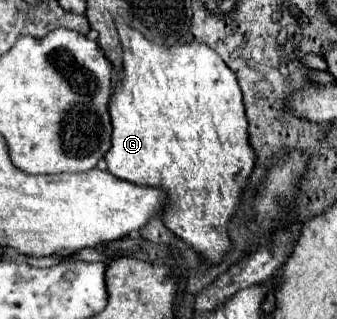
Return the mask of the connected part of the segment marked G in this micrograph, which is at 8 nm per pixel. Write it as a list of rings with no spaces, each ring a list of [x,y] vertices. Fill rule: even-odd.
[[[116,18],[116,28],[118,28],[118,36],[120,36],[120,46],[122,46],[122,68],[120,68],[120,82],[114,84],[112,88],[112,96],[110,96],[110,118],[112,118],[112,148],[108,150],[108,154],[104,156],[108,162],[108,170],[128,182],[134,184],[142,184],[142,186],[156,186],[166,190],[168,200],[166,200],[166,210],[164,210],[164,224],[176,234],[180,236],[184,242],[188,242],[194,250],[198,250],[206,262],[210,264],[218,264],[222,254],[228,250],[230,246],[230,238],[228,238],[228,222],[234,216],[236,208],[238,208],[238,198],[240,192],[246,186],[246,180],[254,168],[254,160],[256,154],[254,150],[248,146],[248,122],[246,122],[246,114],[244,114],[244,104],[242,104],[242,92],[236,80],[236,74],[226,68],[224,60],[210,48],[206,46],[206,42],[202,40],[194,40],[194,42],[176,42],[174,46],[158,46],[150,40],[146,40],[146,36],[142,36],[138,30],[134,30],[132,26],[128,26],[126,22],[122,22],[122,18]]]

